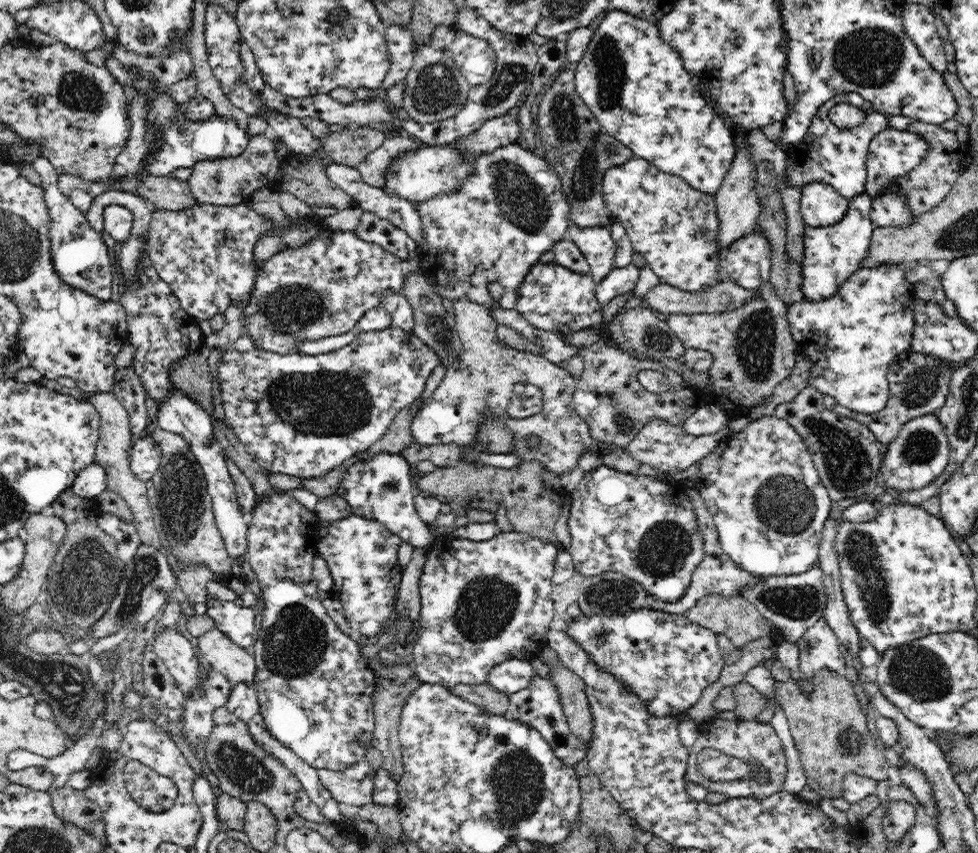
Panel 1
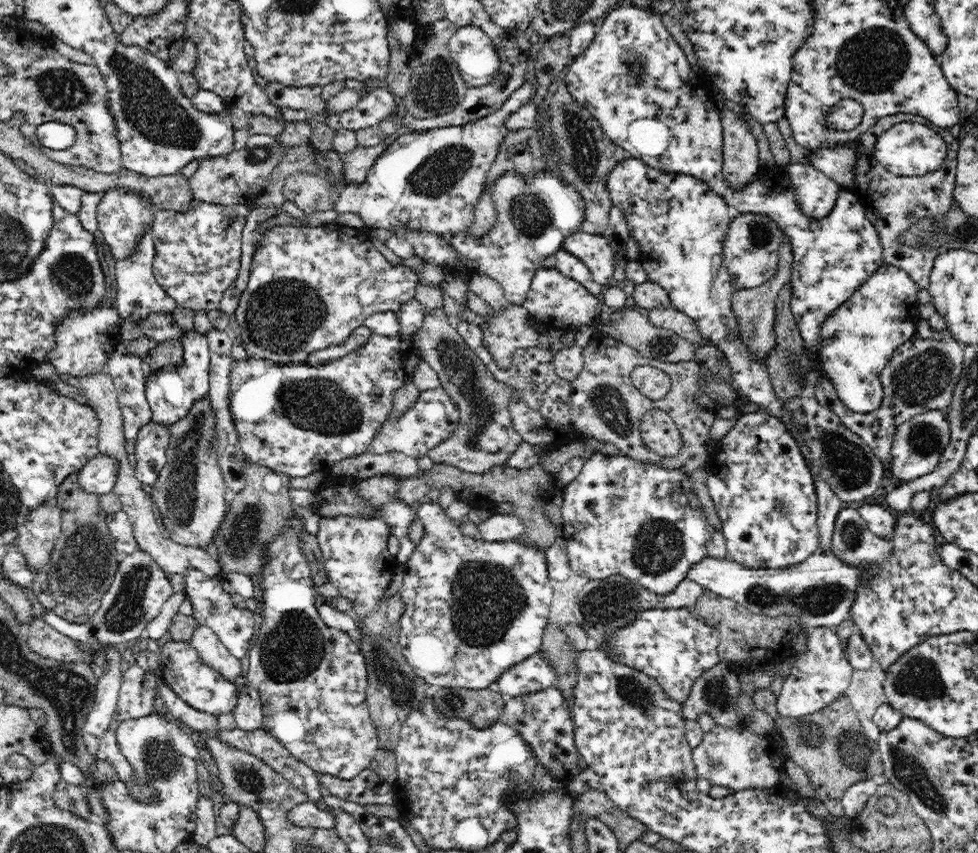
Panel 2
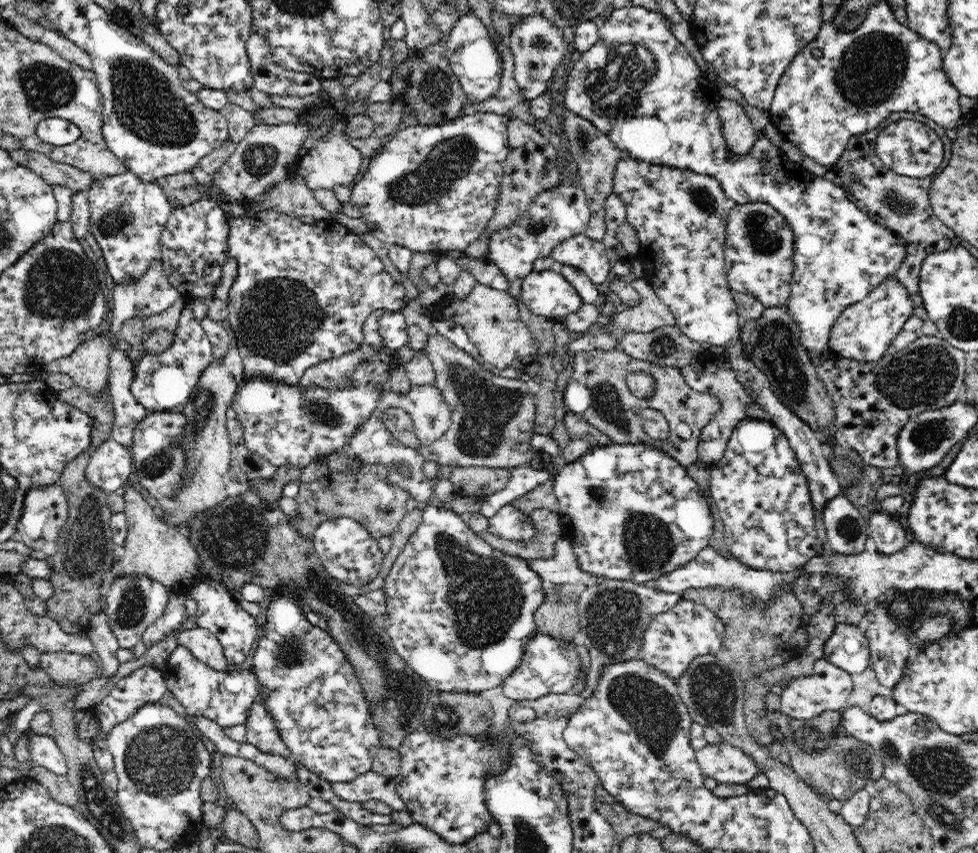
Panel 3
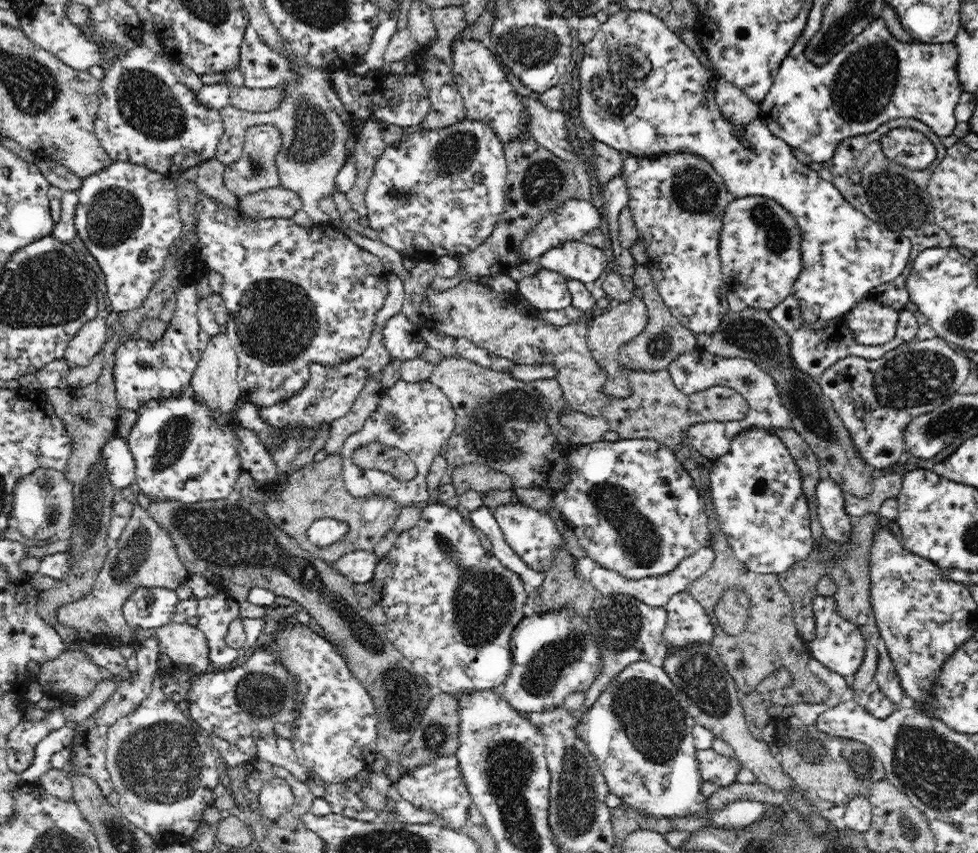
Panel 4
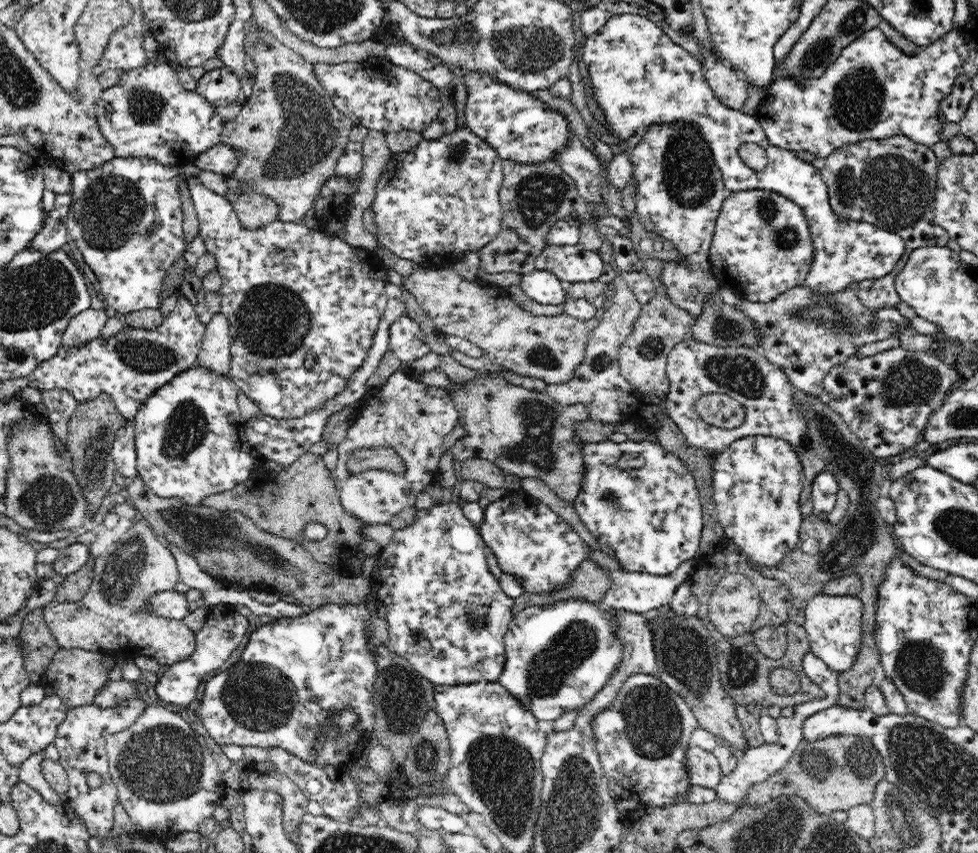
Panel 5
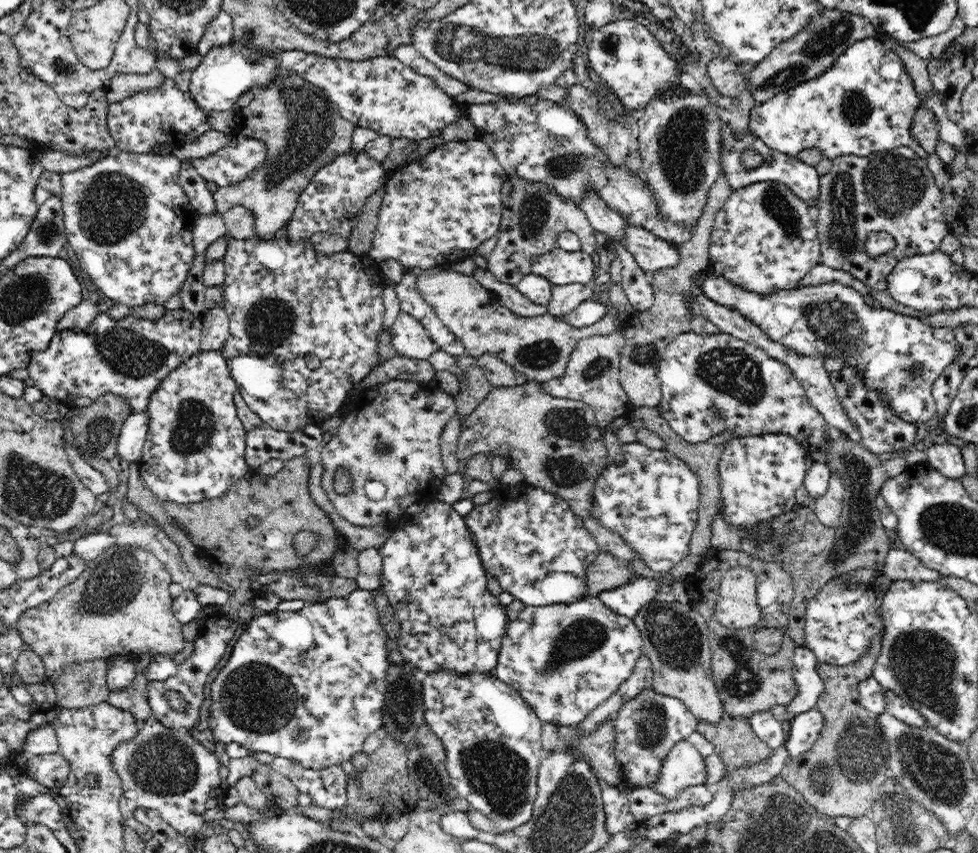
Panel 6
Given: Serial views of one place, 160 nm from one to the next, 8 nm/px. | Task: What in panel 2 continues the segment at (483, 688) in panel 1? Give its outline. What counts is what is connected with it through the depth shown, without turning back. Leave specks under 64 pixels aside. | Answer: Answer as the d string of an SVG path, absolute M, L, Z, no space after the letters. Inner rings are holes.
M488 687L482 690L466 688L434 689L432 705L450 718L464 718L476 729L489 728L503 715L505 700L502 694Z

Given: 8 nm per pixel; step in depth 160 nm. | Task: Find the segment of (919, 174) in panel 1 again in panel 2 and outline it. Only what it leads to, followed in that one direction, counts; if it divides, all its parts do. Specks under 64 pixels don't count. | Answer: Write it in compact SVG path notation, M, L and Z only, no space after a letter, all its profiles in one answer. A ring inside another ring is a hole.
M902 112L881 118L866 132L859 134L855 140L859 146L857 150L858 158L853 168L855 175L853 176L853 183L848 185L845 190L856 195L867 209L866 217L868 217L870 223L874 224L881 241L881 246L883 247L883 262L907 272L910 279L914 281L919 289L927 289L930 284L930 273L934 261L938 257L939 250L937 248L929 248L928 246L920 246L920 248L907 246L902 241L901 235L923 219L930 219L932 217L932 219L938 221L946 217L953 202L953 188L957 165L955 148L959 147L959 136L951 136L948 133L948 129L942 127L935 128L941 136L945 137L948 143L948 155L940 165L940 168L934 170L933 173L930 172L924 175L895 175L878 164L878 160L874 158L874 146L880 134L888 130L893 124L902 121L918 121L926 126L934 127L924 117L913 114L908 115Z

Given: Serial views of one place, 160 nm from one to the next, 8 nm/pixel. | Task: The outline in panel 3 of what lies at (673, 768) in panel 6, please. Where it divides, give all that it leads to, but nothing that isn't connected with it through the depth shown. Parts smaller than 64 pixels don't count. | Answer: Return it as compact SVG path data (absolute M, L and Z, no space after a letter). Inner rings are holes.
M725 742L707 745L697 750L695 756L703 777L712 778L719 784L746 785L756 775L762 774L752 757Z

